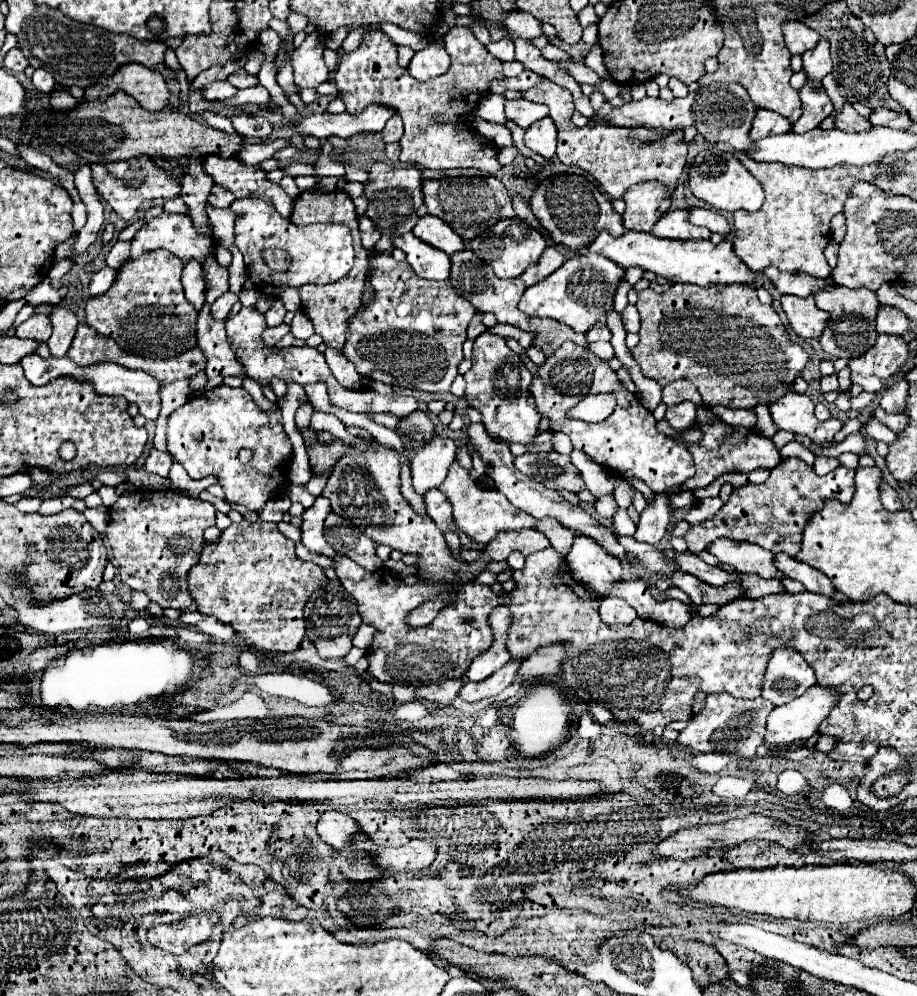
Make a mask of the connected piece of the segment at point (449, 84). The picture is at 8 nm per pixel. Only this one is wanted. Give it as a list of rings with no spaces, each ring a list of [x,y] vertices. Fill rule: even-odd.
[[[455,26],[445,34],[445,50],[451,56],[449,72],[429,82],[417,82],[397,64],[397,46],[391,38],[381,30],[369,32],[355,52],[341,56],[335,72],[335,82],[341,92],[345,92],[345,110],[349,114],[359,114],[369,104],[385,104],[395,108],[405,122],[405,134],[399,140],[399,160],[403,164],[421,164],[431,170],[475,168],[481,170],[483,176],[493,176],[501,170],[501,164],[495,160],[495,144],[473,128],[463,132],[455,130],[455,122],[475,110],[479,98],[489,92],[493,78],[503,78],[501,60],[487,52],[471,28],[461,26]],[[435,116],[445,116],[449,122],[437,124]]]

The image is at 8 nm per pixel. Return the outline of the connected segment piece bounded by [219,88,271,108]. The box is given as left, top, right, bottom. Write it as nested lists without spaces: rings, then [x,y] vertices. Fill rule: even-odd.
[[[247,88],[247,90],[241,90],[237,92],[235,96],[231,96],[229,100],[223,100],[219,102],[221,106],[243,106],[243,104],[267,104],[271,98],[267,94],[265,88]]]

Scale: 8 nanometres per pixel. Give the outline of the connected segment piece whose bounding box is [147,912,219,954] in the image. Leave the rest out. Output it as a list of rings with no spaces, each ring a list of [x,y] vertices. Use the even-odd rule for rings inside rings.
[[[195,914],[187,916],[175,924],[161,924],[151,928],[147,933],[148,941],[173,954],[181,954],[189,950],[191,946],[205,942],[213,930],[213,926],[219,922],[219,914]]]

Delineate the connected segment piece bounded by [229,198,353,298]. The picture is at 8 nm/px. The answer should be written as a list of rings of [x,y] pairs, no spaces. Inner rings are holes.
[[[237,198],[229,210],[237,214],[235,220],[235,246],[245,258],[249,280],[257,286],[263,296],[279,296],[289,286],[303,284],[331,284],[343,278],[353,268],[353,246],[351,232],[345,224],[311,224],[311,226],[295,226],[287,218],[279,216],[277,210],[259,198]],[[281,248],[289,252],[293,258],[291,268],[287,272],[273,272],[263,262],[263,250]]]

